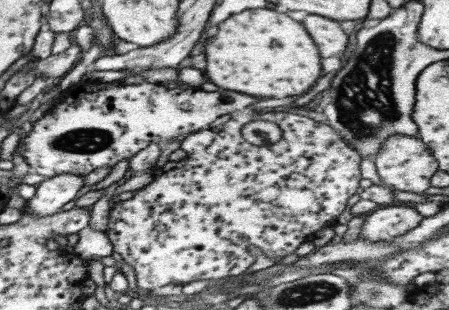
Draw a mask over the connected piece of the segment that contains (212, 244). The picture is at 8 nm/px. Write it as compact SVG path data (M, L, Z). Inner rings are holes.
M272 109L266 110L264 113L252 113L252 115L250 113L248 115L240 113L236 119L225 118L219 122L219 128L220 131L216 131L215 138L205 150L188 154L180 161L171 161L169 156L172 152L181 148L181 139L176 137L174 139L162 139L162 141L157 142L160 145L160 157L155 163L152 181L146 186L134 190L134 195L130 199L111 203L106 235L111 240L113 252L120 254L124 262L134 269L137 285L141 289L152 290L164 287L164 285L186 285L192 283L192 281L219 280L224 279L224 277L236 277L244 274L257 259L256 255L250 251L252 247L256 247L256 250L260 249L260 253L269 258L278 257L282 259L282 257L297 253L300 246L313 241L317 231L336 224L337 217L346 209L348 199L352 195L356 195L356 191L358 191L358 183L361 179L359 166L361 155L354 148L350 148L328 123L316 122L308 116L304 116L302 112L295 110ZM254 119L265 119L276 123L282 130L280 141L263 146L248 143L242 135L242 128Z

